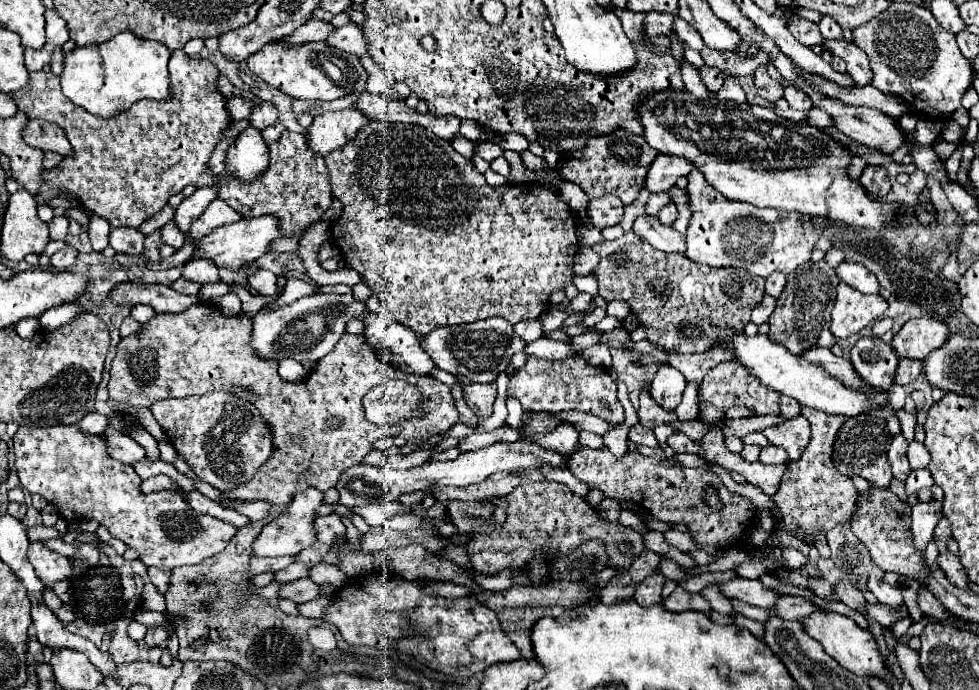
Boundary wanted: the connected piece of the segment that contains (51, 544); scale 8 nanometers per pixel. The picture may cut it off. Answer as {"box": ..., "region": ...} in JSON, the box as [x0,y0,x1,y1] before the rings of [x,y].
{"box":[45,539,83,558],"region":[[[50,539],[45,541],[45,546],[68,558],[72,558],[82,544],[83,543],[79,541],[66,543],[62,539]]]}

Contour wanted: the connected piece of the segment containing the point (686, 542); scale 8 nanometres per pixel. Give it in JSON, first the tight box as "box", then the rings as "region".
{"box":[665,530,697,552],"region":[[[679,530],[665,532],[665,542],[679,548],[681,552],[691,552],[691,550],[697,549],[697,545],[691,540],[691,536],[687,532],[679,532]]]}

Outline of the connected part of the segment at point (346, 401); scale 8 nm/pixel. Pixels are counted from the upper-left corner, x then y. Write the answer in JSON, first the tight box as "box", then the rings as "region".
{"box":[109,302,407,506],"region":[[[197,302],[181,314],[155,314],[149,322],[145,322],[139,328],[139,332],[121,338],[121,342],[117,344],[117,354],[111,362],[111,372],[109,372],[111,374],[109,404],[113,412],[119,414],[123,424],[127,426],[127,420],[123,416],[129,412],[123,408],[117,410],[115,404],[149,408],[155,400],[163,398],[183,398],[191,394],[203,394],[209,390],[229,392],[231,384],[257,392],[261,398],[255,402],[255,406],[259,408],[263,420],[271,424],[275,452],[271,460],[267,460],[263,470],[259,470],[257,476],[253,476],[251,484],[245,484],[243,488],[237,488],[235,492],[229,492],[225,496],[233,500],[267,500],[271,504],[285,506],[303,488],[315,486],[325,492],[327,488],[337,484],[339,476],[347,468],[363,464],[363,458],[369,454],[371,444],[379,440],[379,426],[365,420],[361,398],[375,384],[381,384],[385,378],[405,378],[407,374],[383,362],[377,356],[375,348],[371,348],[361,334],[345,332],[341,340],[335,344],[335,348],[317,362],[317,368],[303,380],[303,384],[299,382],[289,384],[279,378],[275,362],[259,360],[255,354],[251,354],[251,348],[247,348],[249,332],[251,332],[251,318],[247,318],[245,314],[223,316],[209,302]]]}

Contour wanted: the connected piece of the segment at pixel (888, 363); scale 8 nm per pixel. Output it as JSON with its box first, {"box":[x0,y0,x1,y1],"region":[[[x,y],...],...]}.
{"box":[851,336,899,392],"region":[[[877,336],[861,338],[851,350],[851,362],[857,374],[873,388],[889,392],[895,384],[899,356],[893,346]]]}

